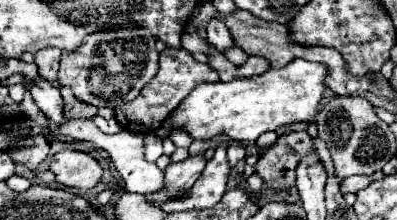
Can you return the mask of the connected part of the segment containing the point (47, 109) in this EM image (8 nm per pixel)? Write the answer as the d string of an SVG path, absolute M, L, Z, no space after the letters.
M37 77L29 85L29 91L33 95L33 101L37 103L37 107L45 113L45 117L49 121L53 121L55 125L63 125L69 121L69 117L65 117L65 113L63 113L63 99L61 99L61 93L57 87L53 87L43 77Z

